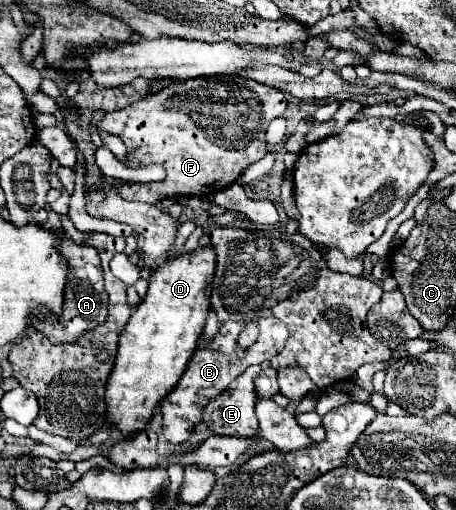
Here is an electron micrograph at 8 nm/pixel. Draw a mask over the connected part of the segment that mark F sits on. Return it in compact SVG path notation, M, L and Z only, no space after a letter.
M235 75L197 77L183 81L183 85L169 85L165 91L147 95L125 109L105 113L96 126L123 139L127 145L127 167L137 169L153 163L165 167L167 175L157 183L123 179L113 183L113 189L125 201L157 205L163 197L215 195L233 185L251 163L265 157L265 129L285 109L287 99L279 89Z

